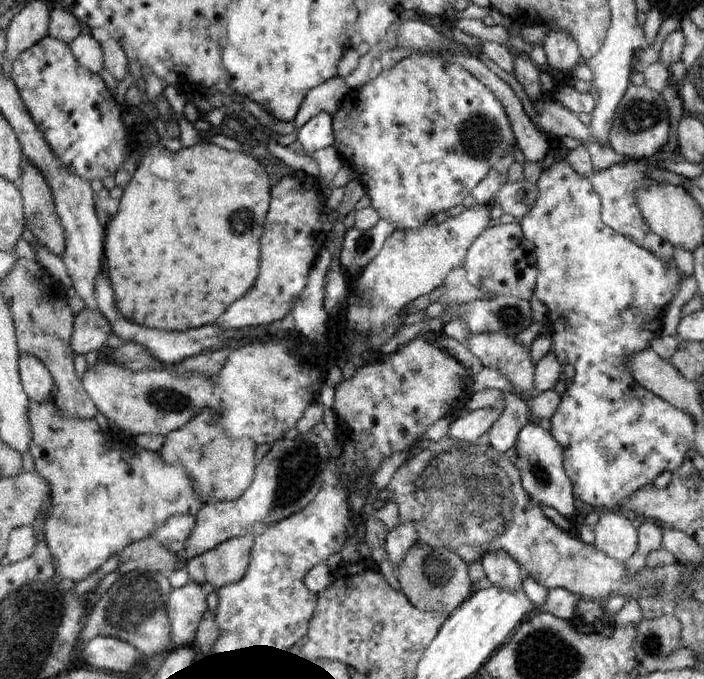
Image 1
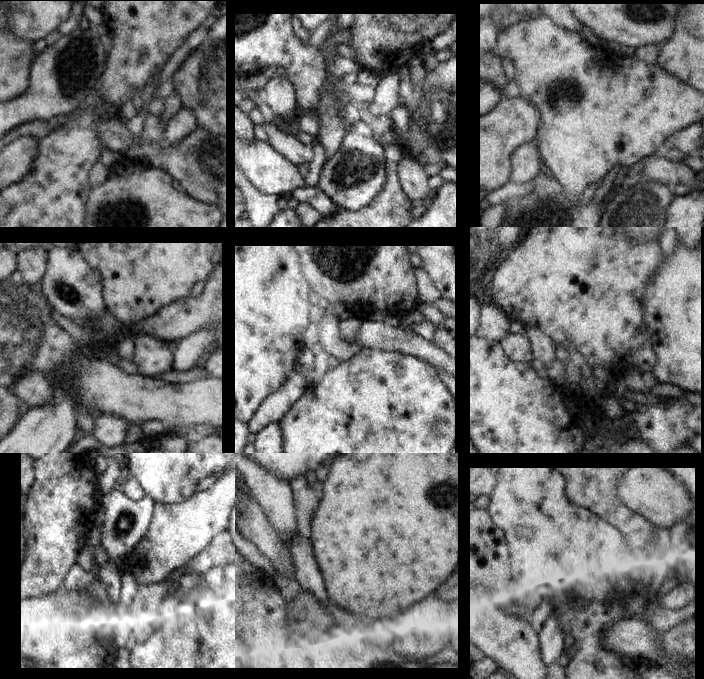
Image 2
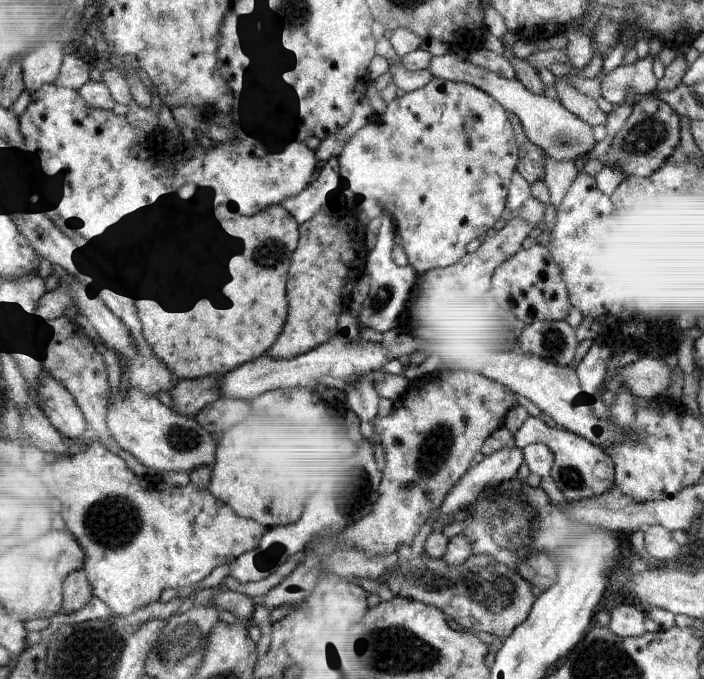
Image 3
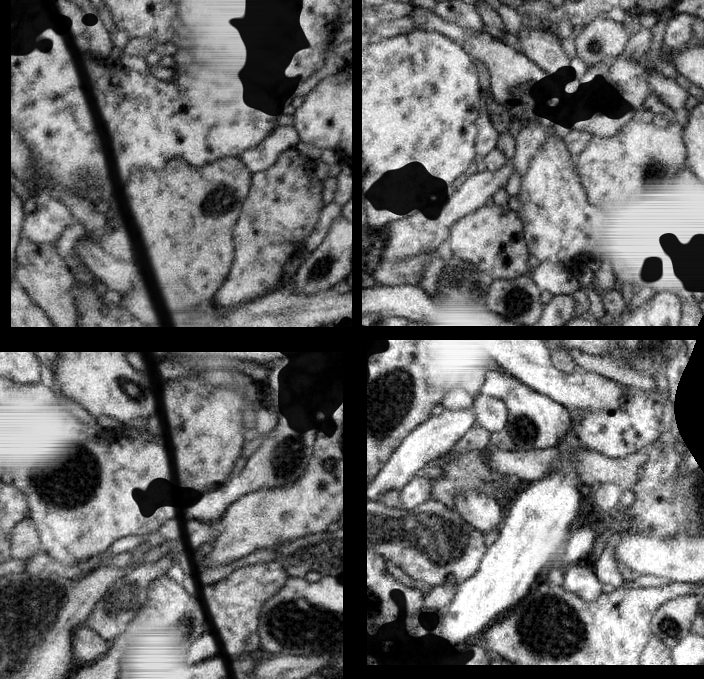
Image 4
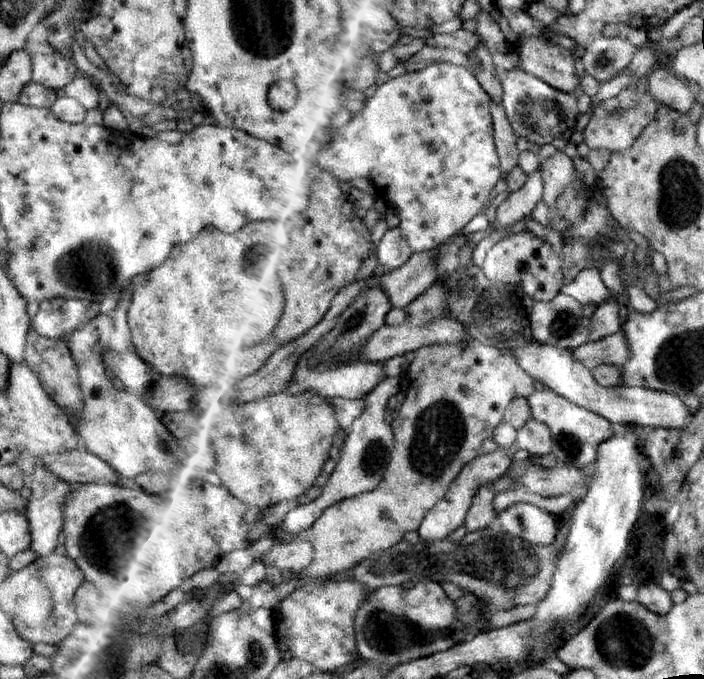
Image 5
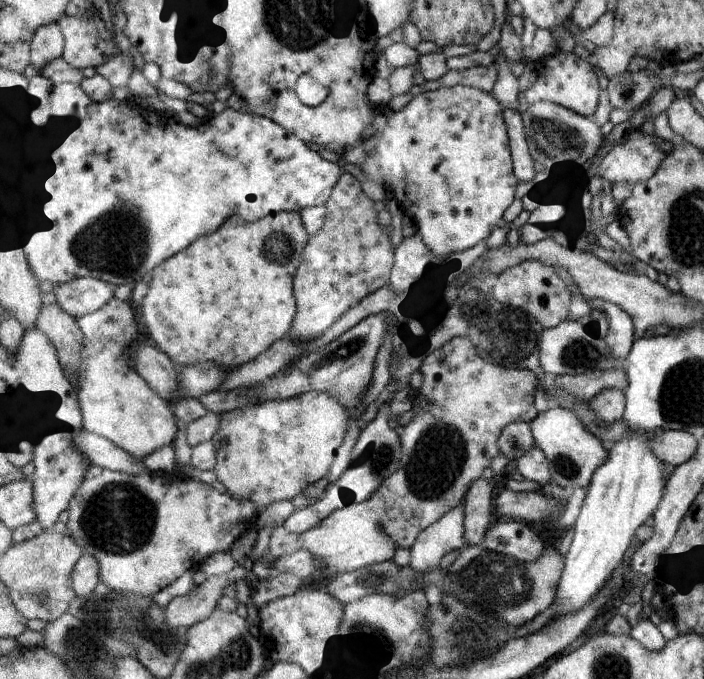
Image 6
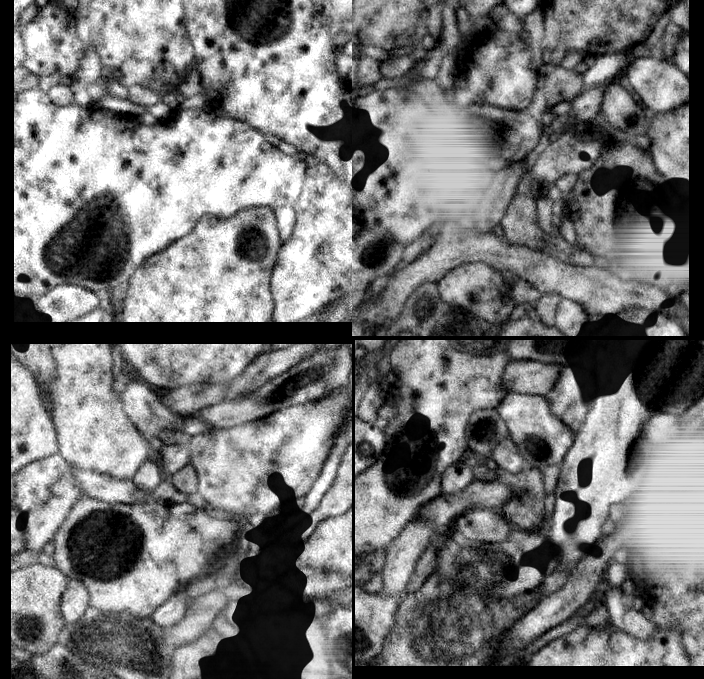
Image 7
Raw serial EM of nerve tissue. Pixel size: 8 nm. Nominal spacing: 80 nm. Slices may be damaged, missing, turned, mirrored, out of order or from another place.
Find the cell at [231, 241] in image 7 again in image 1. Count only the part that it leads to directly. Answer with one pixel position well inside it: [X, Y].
[186, 244]

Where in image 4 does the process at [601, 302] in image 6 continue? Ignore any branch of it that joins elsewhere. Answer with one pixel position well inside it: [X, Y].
[561, 308]

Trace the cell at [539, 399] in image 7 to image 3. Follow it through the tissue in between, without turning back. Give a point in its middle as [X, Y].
[582, 469]

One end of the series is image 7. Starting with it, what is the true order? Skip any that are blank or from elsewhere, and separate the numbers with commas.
7, 6, 5, 4, 3, 2, 1

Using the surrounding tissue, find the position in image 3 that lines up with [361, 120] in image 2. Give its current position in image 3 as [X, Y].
[655, 84]

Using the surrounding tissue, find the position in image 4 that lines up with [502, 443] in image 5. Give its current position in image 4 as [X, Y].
[454, 417]

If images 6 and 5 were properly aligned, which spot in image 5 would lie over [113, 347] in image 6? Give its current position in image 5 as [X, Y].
[101, 366]

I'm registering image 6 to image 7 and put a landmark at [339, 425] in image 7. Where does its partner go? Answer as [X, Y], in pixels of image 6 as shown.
[361, 410]

